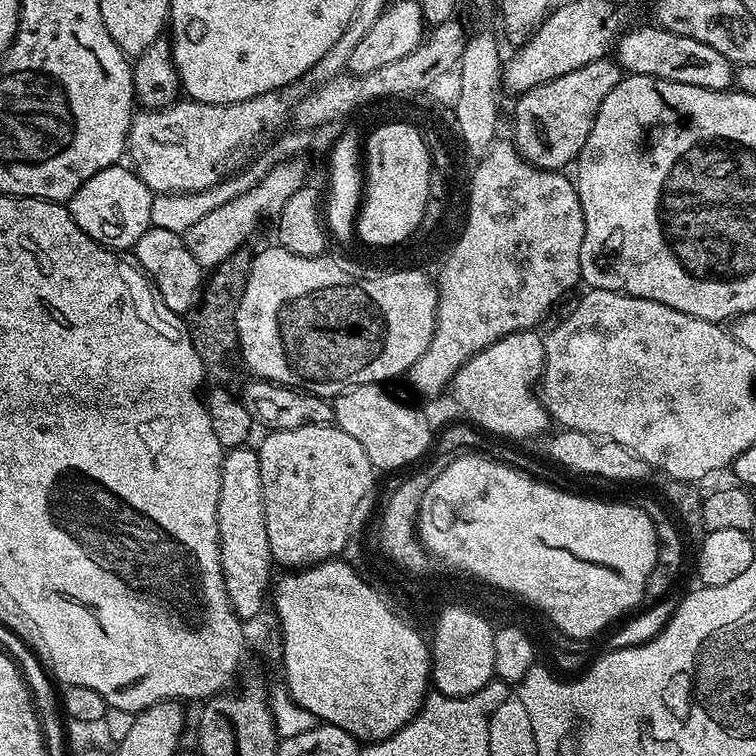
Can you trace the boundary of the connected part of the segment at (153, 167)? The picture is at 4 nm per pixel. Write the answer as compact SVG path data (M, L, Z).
M299 83L287 84L279 92L258 94L249 100L233 104L207 104L180 98L176 103L166 105L165 108L137 111L132 117L132 125L128 131L127 159L132 159L131 167L140 175L142 182L146 182L146 186L153 194L205 192L207 188L221 183L237 166L243 165L246 160L244 155L263 136L271 137L285 127L284 123L289 123L293 115L293 105L302 97L300 87Z

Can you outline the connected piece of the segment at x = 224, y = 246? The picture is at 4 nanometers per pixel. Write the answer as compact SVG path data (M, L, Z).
M300 158L282 161L270 170L270 174L266 174L258 186L251 187L246 193L239 194L238 198L226 202L226 206L218 206L218 210L210 210L206 218L194 222L194 226L190 226L190 230L182 234L186 250L190 250L194 262L198 262L198 266L205 270L217 268L222 261L245 247L244 243L255 234L256 227L267 216L279 217L282 206L286 206L286 202L290 202L290 197L305 187L302 161Z

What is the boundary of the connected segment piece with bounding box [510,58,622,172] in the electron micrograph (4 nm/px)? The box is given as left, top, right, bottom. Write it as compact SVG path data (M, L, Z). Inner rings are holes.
M605 58L578 66L578 70L570 70L570 74L562 74L562 78L534 86L529 92L519 93L510 136L521 158L536 168L551 172L567 169L567 164L569 167L579 156L582 146L586 146L586 138L590 138L590 126L594 126L602 98L606 98L621 79L619 63Z

